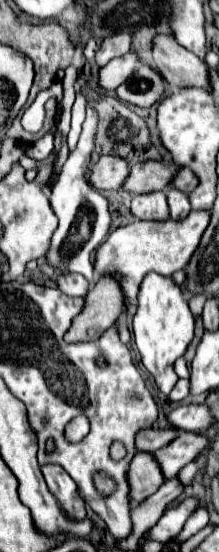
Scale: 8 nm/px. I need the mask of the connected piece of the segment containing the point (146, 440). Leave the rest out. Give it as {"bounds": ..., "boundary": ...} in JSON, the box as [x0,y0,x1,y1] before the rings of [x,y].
{"bounds":[139,427,179,451],"boundary":[[[171,427],[171,429],[161,429],[161,431],[155,431],[155,429],[147,429],[143,433],[139,433],[139,451],[155,451],[155,449],[161,449],[165,445],[169,445],[175,437],[179,435],[179,429]]]}

